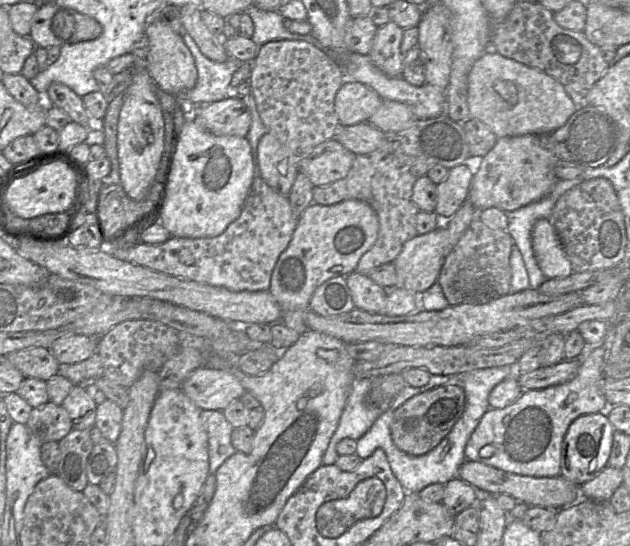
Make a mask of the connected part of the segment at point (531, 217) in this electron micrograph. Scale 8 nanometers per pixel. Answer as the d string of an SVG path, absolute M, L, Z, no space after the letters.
M584 169L580 176L571 179L571 180L557 180L552 190L540 200L530 203L516 211L511 213L507 213L507 233L512 238L513 244L517 246L519 249L522 259L528 274L529 278L529 288L538 289L540 285L546 280L546 277L543 275L541 269L539 268L538 262L536 260L533 245L532 245L532 228L535 222L539 219L549 219L551 216L553 207L560 197L559 195L566 189L571 186L578 186L586 181L588 181L591 177L601 177L601 175L596 175L594 169Z

